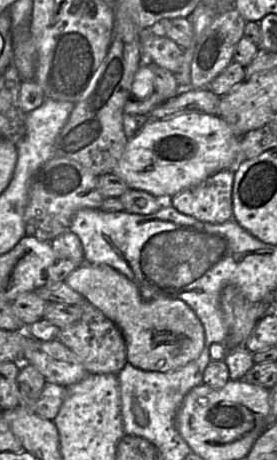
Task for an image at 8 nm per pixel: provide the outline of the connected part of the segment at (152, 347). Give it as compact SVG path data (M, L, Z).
M81 264L63 282L119 327L126 342L127 362L141 370L177 370L197 359L204 348L203 325L184 301L159 295L145 300L134 282L110 266Z

